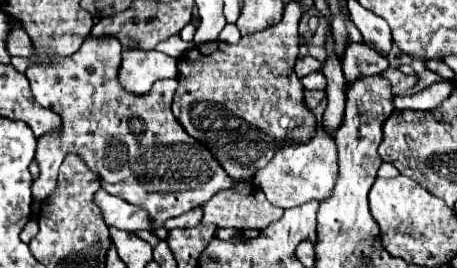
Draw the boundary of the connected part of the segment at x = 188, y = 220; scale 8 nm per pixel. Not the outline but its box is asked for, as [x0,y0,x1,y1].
[164,209,202,229]

